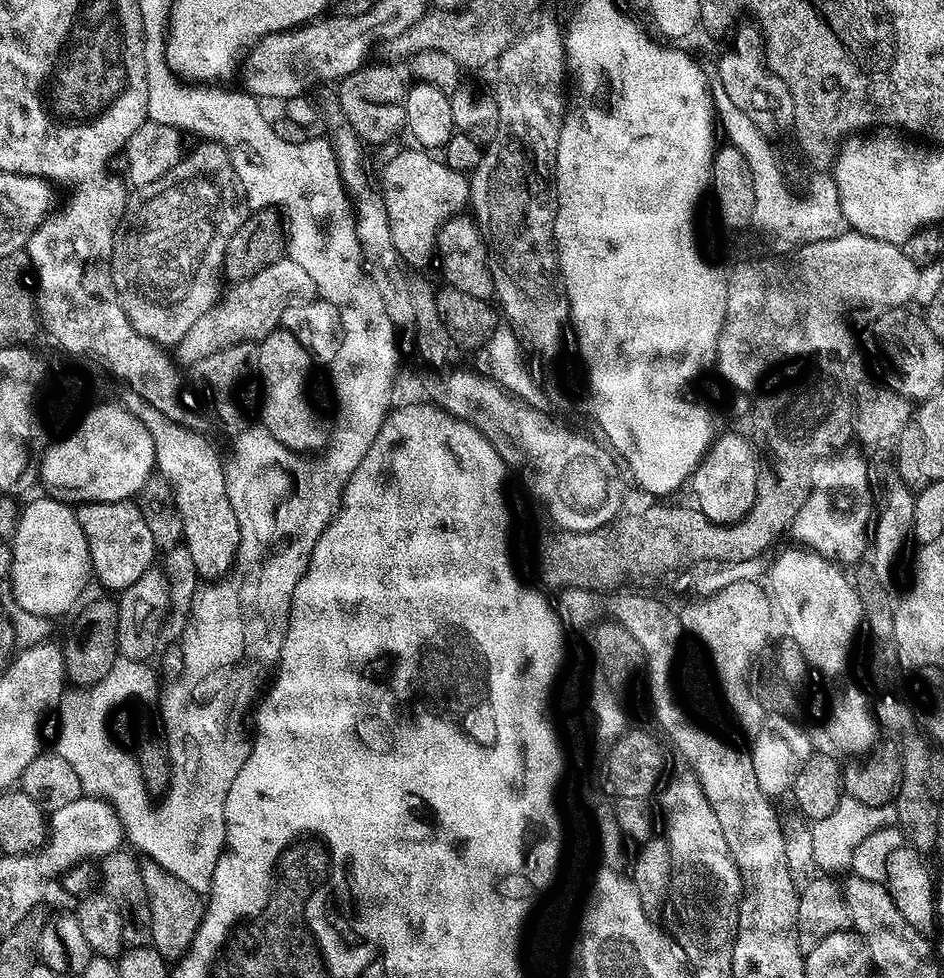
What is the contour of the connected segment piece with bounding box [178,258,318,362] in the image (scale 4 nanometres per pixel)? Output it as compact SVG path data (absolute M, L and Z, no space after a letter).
M281 258L278 262L266 266L266 270L258 270L258 274L250 278L235 281L229 288L232 289L229 292L227 289L217 299L216 304L210 310L206 310L206 314L202 314L202 318L198 318L198 322L194 322L194 326L190 326L190 330L186 330L186 334L181 338L178 351L185 362L201 360L206 354L217 352L228 344L259 342L281 327L284 312L291 304L302 304L317 299L318 296L314 278L310 278L310 274L306 274L306 270L298 266L298 262L287 258Z

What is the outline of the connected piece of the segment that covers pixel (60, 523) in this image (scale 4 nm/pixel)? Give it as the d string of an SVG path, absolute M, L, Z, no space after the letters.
M40 494L37 500L24 504L10 547L10 591L14 603L22 606L29 617L64 616L79 602L88 576L90 580L93 575L92 559L76 513L64 501Z

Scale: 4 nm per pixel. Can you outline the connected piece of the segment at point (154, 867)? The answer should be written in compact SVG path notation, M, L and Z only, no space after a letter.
M145 859L140 869L148 899L146 915L148 915L148 928L152 931L151 947L156 948L164 960L179 962L187 955L203 924L205 897L201 893L190 890L190 886L174 878L153 860Z

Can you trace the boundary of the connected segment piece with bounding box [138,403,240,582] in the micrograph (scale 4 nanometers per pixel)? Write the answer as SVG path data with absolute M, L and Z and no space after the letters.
M141 403L139 407L140 421L150 430L154 438L155 471L166 477L172 487L172 493L176 496L176 505L184 523L182 544L188 549L190 558L194 558L197 577L204 582L212 582L217 578L227 577L237 563L237 552L240 549L240 527L238 526L238 514L234 514L234 506L230 504L228 497L225 465L223 463L220 465L219 456L204 437L199 436L196 432L190 432L189 427L167 420L165 416L158 414L158 410L154 410L154 406Z

